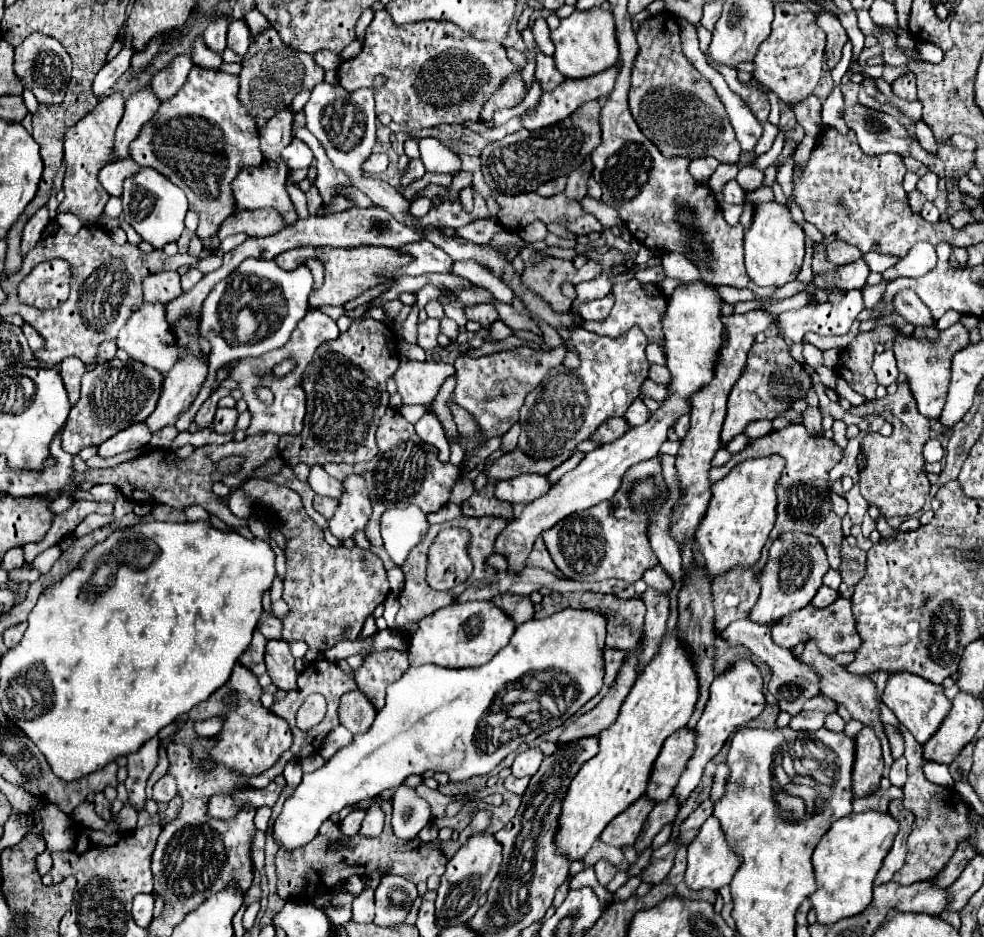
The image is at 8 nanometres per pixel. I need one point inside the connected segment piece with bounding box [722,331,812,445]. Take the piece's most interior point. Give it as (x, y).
(772, 379)

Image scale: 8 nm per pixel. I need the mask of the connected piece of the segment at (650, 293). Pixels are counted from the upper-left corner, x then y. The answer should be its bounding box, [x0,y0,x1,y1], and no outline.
[584,279,666,343]

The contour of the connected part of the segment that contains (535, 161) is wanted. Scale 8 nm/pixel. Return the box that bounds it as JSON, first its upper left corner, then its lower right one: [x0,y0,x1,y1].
[482,101,600,195]

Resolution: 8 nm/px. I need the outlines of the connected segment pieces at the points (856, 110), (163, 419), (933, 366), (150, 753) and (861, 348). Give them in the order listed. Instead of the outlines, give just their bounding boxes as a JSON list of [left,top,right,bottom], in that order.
[[842,105,910,155],[146,355,206,433],[892,323,968,419],[126,737,158,813],[834,325,896,399]]

